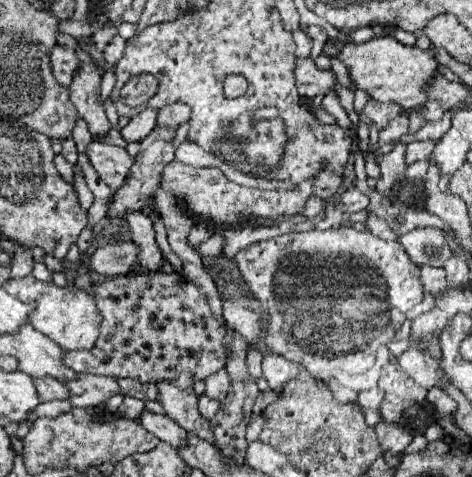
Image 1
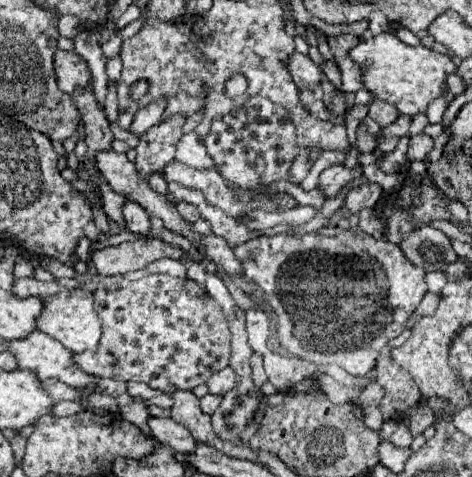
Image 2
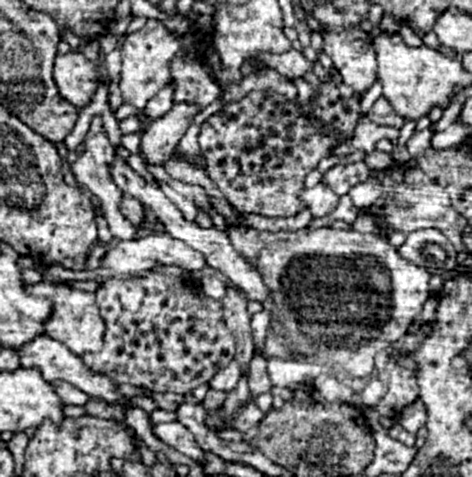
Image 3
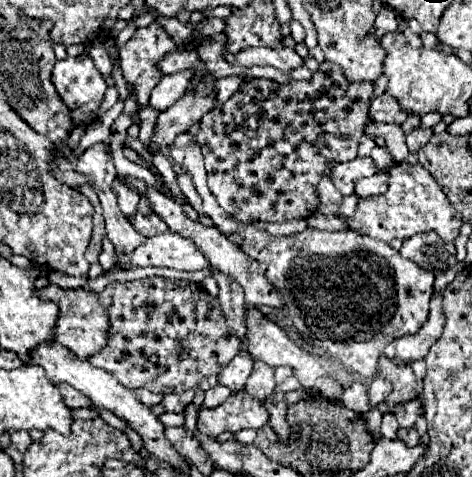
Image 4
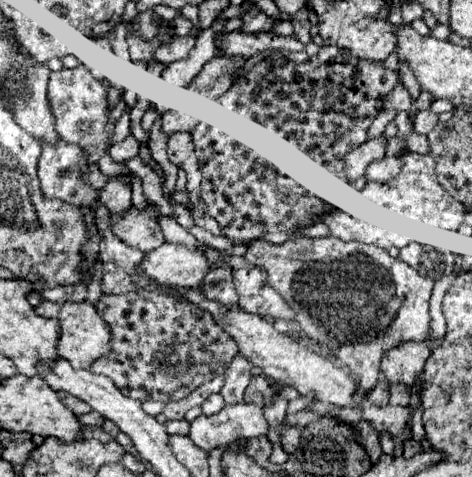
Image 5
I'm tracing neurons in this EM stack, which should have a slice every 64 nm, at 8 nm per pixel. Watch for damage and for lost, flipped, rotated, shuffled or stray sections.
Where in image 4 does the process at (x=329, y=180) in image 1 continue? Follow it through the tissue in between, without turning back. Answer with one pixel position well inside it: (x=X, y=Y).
(x=345, y=176)

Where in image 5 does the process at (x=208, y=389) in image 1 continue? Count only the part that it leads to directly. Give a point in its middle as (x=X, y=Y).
(x=237, y=377)

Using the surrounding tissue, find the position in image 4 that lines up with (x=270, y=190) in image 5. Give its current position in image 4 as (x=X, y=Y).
(x=274, y=181)

